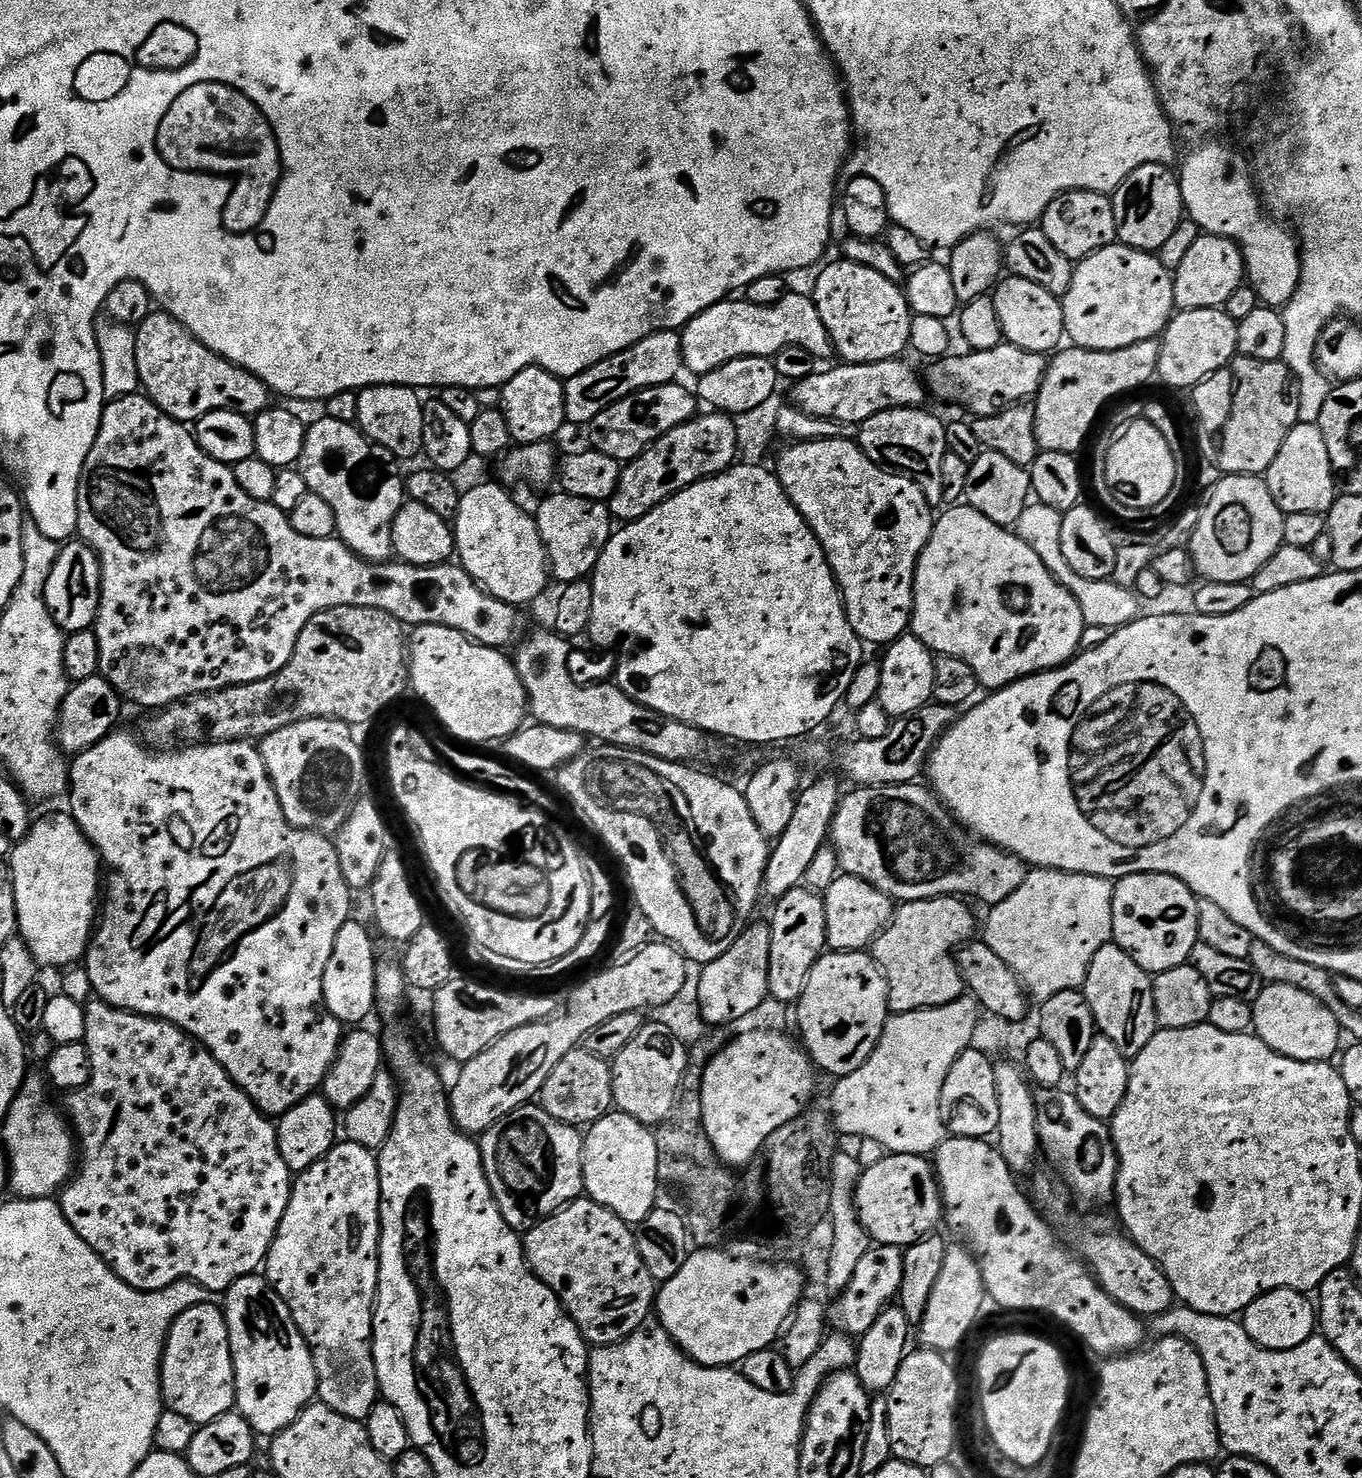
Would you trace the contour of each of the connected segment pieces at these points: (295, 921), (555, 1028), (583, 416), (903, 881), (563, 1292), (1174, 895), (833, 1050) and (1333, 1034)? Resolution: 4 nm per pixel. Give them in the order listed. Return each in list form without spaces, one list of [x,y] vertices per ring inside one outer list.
[[[113,730],[109,732],[102,742],[90,746],[82,753],[79,753],[71,761],[68,774],[68,790],[66,801],[72,809],[70,815],[75,820],[76,825],[84,832],[84,836],[100,853],[103,867],[106,869],[106,888],[108,893],[102,896],[102,911],[98,916],[98,923],[95,925],[91,941],[86,953],[86,969],[89,974],[89,982],[93,993],[111,1008],[120,1008],[123,1012],[135,1012],[137,1016],[150,1016],[158,1020],[163,1020],[174,1027],[187,1032],[193,1040],[199,1042],[203,1047],[211,1052],[213,1058],[224,1067],[226,1074],[238,1085],[243,1092],[250,1097],[253,1104],[269,1118],[279,1118],[286,1115],[298,1102],[302,1102],[308,1096],[313,1095],[323,1085],[326,1074],[331,1070],[333,1062],[336,1060],[336,1053],[340,1051],[340,1041],[342,1039],[342,1025],[339,1020],[335,1020],[328,1012],[328,1007],[324,1005],[324,975],[326,974],[326,962],[330,962],[330,954],[334,950],[334,938],[338,938],[338,930],[353,915],[352,897],[354,892],[349,888],[345,878],[343,878],[342,867],[339,865],[339,855],[336,853],[335,843],[327,835],[318,832],[307,832],[301,828],[295,828],[282,814],[282,806],[278,802],[278,794],[274,790],[272,781],[268,779],[268,772],[264,769],[264,760],[260,757],[259,747],[255,743],[235,740],[225,744],[193,744],[181,747],[179,750],[153,750],[145,746],[139,739],[136,740],[128,732]]]
[[[649,942],[645,948],[638,950],[630,959],[613,963],[613,968],[600,972],[597,976],[589,978],[585,984],[580,984],[572,992],[568,1000],[568,1009],[559,1014],[540,1020],[536,1024],[527,1024],[518,1030],[510,1030],[498,1042],[494,1042],[478,1058],[463,1065],[459,1069],[460,1077],[456,1085],[450,1088],[450,1103],[452,1106],[452,1120],[457,1128],[465,1134],[483,1134],[490,1126],[494,1126],[504,1116],[509,1116],[516,1108],[525,1107],[529,1102],[535,1101],[540,1095],[540,1087],[550,1078],[550,1070],[566,1058],[583,1041],[584,1037],[594,1030],[594,1026],[602,1026],[602,1022],[610,1022],[610,1018],[618,1018],[618,1014],[631,1012],[644,1012],[657,1010],[664,1003],[677,997],[678,990],[686,983],[686,970],[690,961],[678,951],[674,945],[667,942]]]
[[[673,330],[650,334],[642,338],[642,342],[582,370],[582,374],[564,380],[567,423],[587,426],[595,416],[602,414],[602,410],[614,406],[614,402],[647,388],[673,383],[679,377],[676,375],[684,371],[680,332]]]
[[[920,782],[911,784],[885,784],[883,786],[860,786],[843,797],[840,805],[836,807],[836,816],[832,819],[832,830],[830,833],[831,847],[835,848],[838,854],[838,862],[843,875],[857,876],[862,878],[862,882],[870,882],[870,886],[874,886],[878,890],[882,890],[882,894],[891,896],[893,901],[907,902],[909,900],[929,900],[935,896],[958,896],[961,898],[969,898],[968,896],[977,896],[984,903],[984,906],[991,906],[1002,902],[1006,898],[1010,898],[1010,894],[1014,894],[1014,890],[1018,890],[1018,886],[1022,886],[1022,882],[1028,877],[1030,871],[1029,865],[1018,859],[1014,854],[1004,851],[1002,848],[995,848],[993,844],[986,843],[967,831],[963,824],[944,807],[939,796],[932,791],[931,787],[925,786]]]
[[[573,1200],[554,1215],[536,1222],[522,1239],[532,1273],[554,1290],[589,1345],[618,1344],[649,1319],[657,1281],[642,1262],[635,1231],[622,1218],[598,1206],[598,1202]]]
[[[1143,872],[1142,874],[1130,874],[1115,881],[1112,890],[1112,940],[1142,970],[1149,974],[1174,970],[1178,966],[1189,963],[1192,958],[1194,946],[1200,939],[1198,930],[1198,906],[1200,900],[1178,878],[1158,874],[1157,872]]]
[[[828,950],[818,958],[818,962],[814,962],[814,970],[810,970],[810,978],[806,978],[806,990],[802,990],[799,1000],[794,1005],[794,1011],[796,1024],[800,1027],[799,1039],[808,1055],[812,1057],[813,1065],[821,1073],[829,1072],[832,1078],[854,1074],[854,1070],[858,1070],[858,1066],[862,1066],[862,1062],[866,1062],[866,1058],[874,1054],[874,1046],[878,1046],[878,1038],[882,1038],[882,1030],[890,1015],[888,983],[880,967],[867,951]]]
[[[1265,984],[1251,1006],[1254,1010],[1252,1027],[1255,1035],[1278,1054],[1295,1060],[1328,1062],[1341,1051],[1340,1023],[1321,1000],[1314,998],[1314,994],[1306,994],[1306,990],[1298,990],[1295,986]]]

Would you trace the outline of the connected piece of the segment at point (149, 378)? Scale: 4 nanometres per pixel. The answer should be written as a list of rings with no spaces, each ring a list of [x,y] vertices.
[[[163,310],[153,311],[152,315],[135,329],[136,364],[140,375],[140,388],[148,399],[153,400],[170,418],[178,422],[195,422],[214,410],[230,410],[249,418],[255,418],[270,406],[268,388],[245,368],[231,364],[226,358],[214,354],[198,338],[194,338],[187,330]]]

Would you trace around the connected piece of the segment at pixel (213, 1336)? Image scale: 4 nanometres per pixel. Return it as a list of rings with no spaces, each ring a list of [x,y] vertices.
[[[215,1303],[196,1304],[192,1308],[187,1308],[185,1312],[172,1323],[172,1328],[168,1332],[168,1340],[164,1344],[164,1358],[160,1361],[160,1391],[164,1397],[164,1403],[167,1411],[174,1414],[182,1414],[182,1418],[186,1418],[194,1425],[209,1424],[218,1418],[229,1415],[236,1406],[236,1375],[232,1369],[232,1351],[228,1345],[228,1327],[224,1321],[223,1311]]]

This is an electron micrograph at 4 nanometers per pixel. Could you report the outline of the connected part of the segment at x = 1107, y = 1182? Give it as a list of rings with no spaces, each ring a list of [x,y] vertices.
[[[1063,1087],[1035,1089],[1038,1110],[1038,1138],[1043,1159],[1048,1159],[1060,1171],[1060,1176],[1072,1187],[1071,1195],[1084,1208],[1104,1208],[1113,1203],[1116,1194],[1116,1173],[1120,1160],[1116,1157],[1116,1144],[1112,1140],[1112,1129],[1105,1121],[1094,1118],[1082,1110],[1075,1091],[1064,1092]]]

